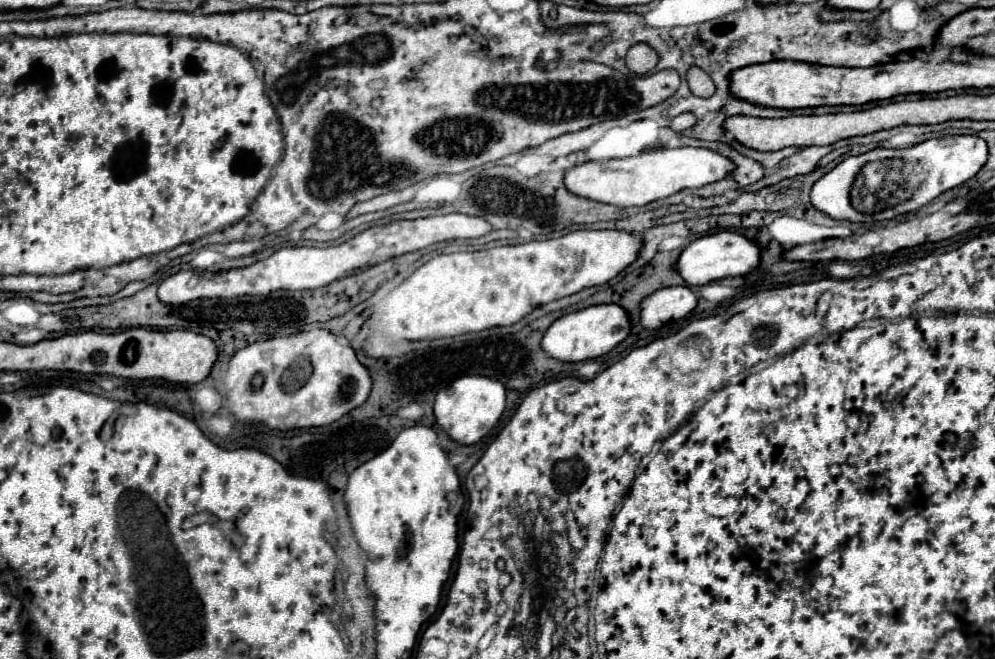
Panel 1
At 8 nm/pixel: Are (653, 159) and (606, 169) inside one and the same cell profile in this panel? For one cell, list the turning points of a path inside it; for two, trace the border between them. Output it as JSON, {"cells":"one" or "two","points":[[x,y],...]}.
{"cells":"one","points":[[626,165]]}

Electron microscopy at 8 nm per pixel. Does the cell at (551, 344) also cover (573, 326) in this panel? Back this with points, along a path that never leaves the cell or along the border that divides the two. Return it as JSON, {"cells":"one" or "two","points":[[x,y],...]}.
{"cells":"one","points":[[558,328]]}

